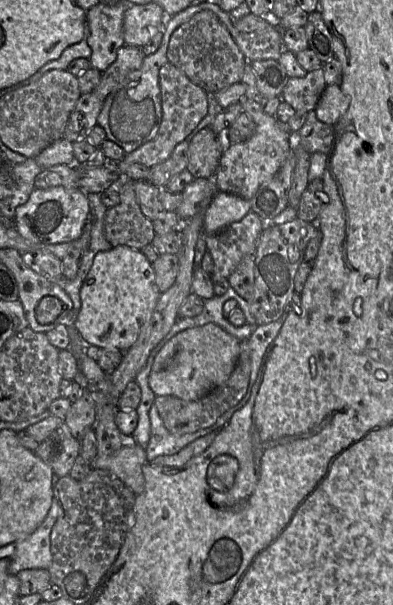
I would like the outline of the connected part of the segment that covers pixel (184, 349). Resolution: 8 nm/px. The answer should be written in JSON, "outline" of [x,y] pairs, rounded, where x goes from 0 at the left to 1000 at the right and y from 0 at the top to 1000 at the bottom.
{"outline":[[[529,534],[440,555],[397,587],[377,625],[397,655],[504,661],[565,636],[590,618],[613,580],[613,564],[557,537]]]}

